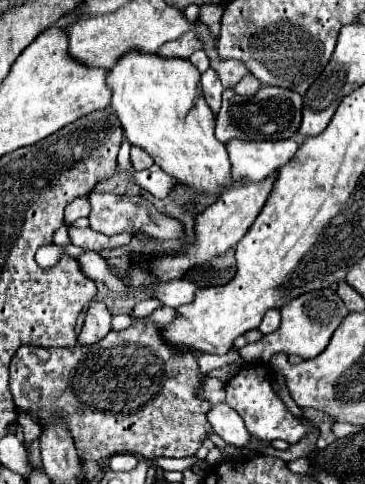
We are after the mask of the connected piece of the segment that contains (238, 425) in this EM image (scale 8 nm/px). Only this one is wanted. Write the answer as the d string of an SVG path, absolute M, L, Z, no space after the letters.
M226 402L212 404L210 410L206 412L206 416L208 416L208 422L214 428L214 432L218 436L222 436L226 442L230 442L238 448L244 448L248 444L250 434L246 432L242 418Z

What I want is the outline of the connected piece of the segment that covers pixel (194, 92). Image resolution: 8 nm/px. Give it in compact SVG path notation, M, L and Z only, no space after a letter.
M128 52L114 70L108 72L112 88L112 108L116 110L124 136L132 146L142 148L178 184L192 192L218 196L222 188L234 186L232 164L226 146L216 140L216 116L208 108L200 84L200 72L190 60L162 60L158 54Z

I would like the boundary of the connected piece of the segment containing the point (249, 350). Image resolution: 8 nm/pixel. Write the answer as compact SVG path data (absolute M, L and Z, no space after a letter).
M322 288L322 290L314 290L314 292L298 296L298 300L292 300L290 304L282 306L280 314L282 314L282 322L278 330L262 336L262 340L248 344L246 348L240 350L240 356L246 362L266 364L274 354L280 354L280 352L288 356L296 354L300 358L316 358L328 346L334 330L342 324L348 312L336 292L332 292L330 288Z

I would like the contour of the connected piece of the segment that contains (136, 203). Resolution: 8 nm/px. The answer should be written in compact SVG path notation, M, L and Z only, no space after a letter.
M92 190L88 194L88 198L90 198L90 204L92 204L92 212L88 216L90 228L100 232L100 234L106 234L106 236L146 234L150 238L162 238L162 240L166 240L166 238L184 238L182 224L178 220L174 220L174 218L168 218L168 216L160 214L142 196L114 196L114 194L108 194L108 192Z

